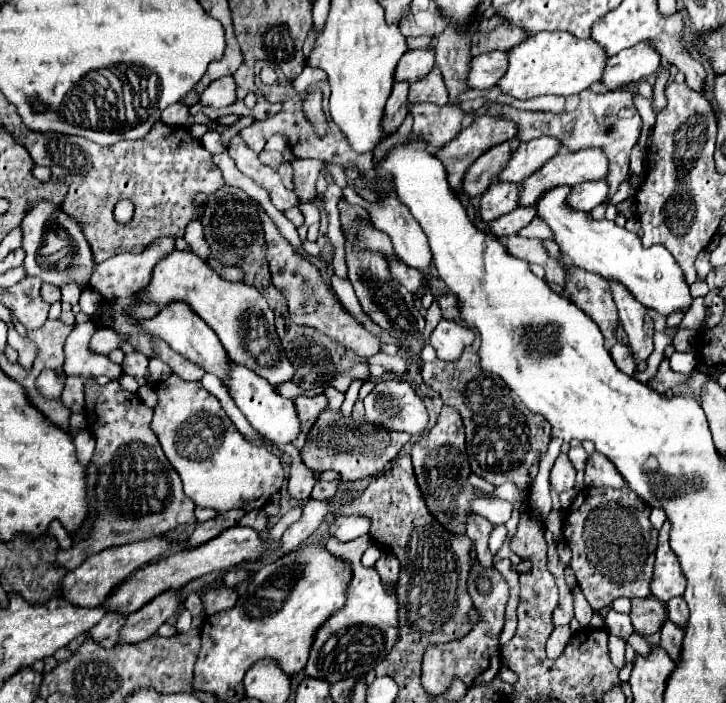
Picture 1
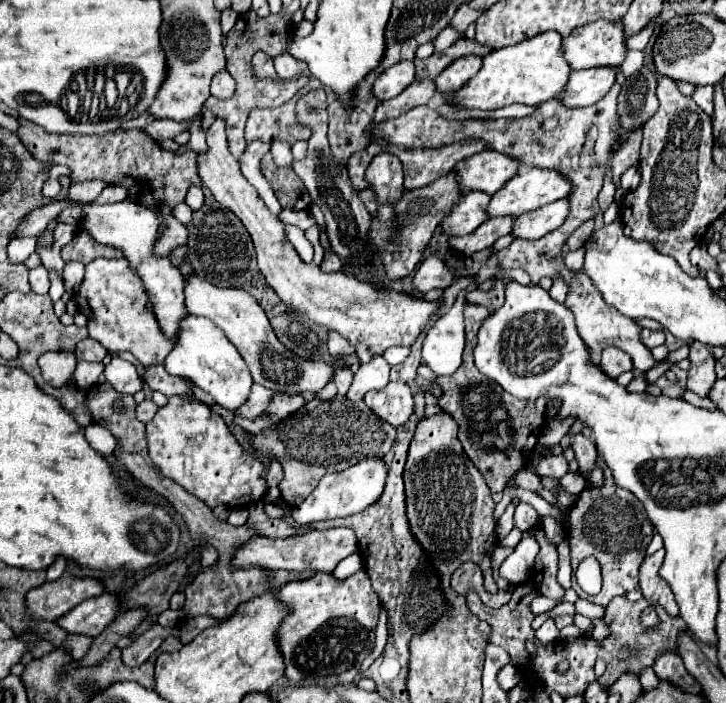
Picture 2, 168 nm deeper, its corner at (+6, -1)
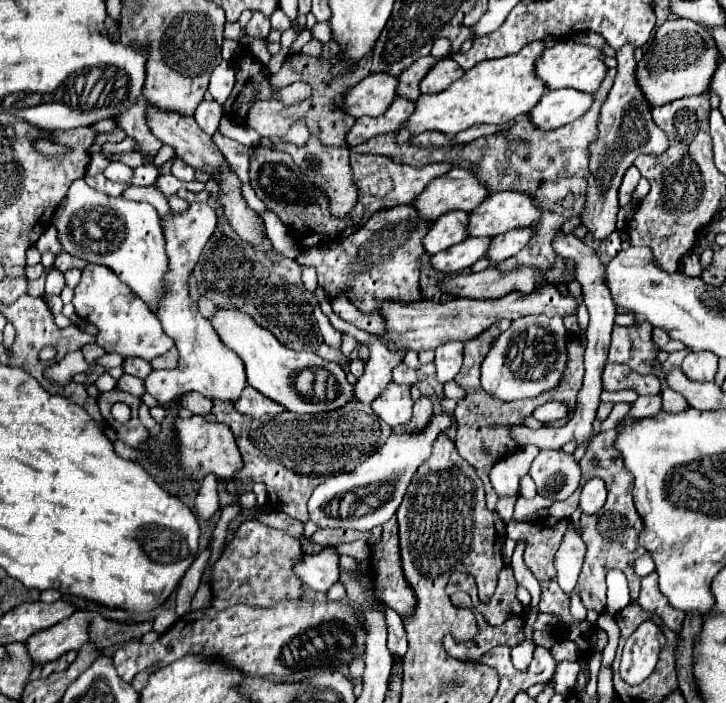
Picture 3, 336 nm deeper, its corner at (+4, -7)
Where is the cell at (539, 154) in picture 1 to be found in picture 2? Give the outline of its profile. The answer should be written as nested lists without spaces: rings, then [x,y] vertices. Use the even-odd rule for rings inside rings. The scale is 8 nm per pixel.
[[[486,149],[482,153],[474,153],[462,163],[456,163],[452,173],[456,173],[460,193],[482,191],[492,195],[502,187],[502,183],[516,175],[518,165],[518,161],[508,159],[506,155]]]

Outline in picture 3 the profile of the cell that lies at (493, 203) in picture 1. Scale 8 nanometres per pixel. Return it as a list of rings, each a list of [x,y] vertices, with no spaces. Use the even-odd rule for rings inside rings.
[[[448,211],[438,217],[434,227],[424,237],[424,249],[434,255],[468,239],[468,217],[470,213],[466,211]]]

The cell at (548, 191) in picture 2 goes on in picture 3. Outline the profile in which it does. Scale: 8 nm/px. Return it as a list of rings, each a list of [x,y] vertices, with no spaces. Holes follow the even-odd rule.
[[[522,191],[492,193],[472,213],[468,223],[470,237],[496,237],[516,227],[540,221],[538,201]]]

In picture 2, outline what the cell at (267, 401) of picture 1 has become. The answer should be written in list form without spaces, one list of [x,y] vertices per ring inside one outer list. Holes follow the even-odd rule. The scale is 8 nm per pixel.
[[[188,315],[188,319],[180,323],[176,345],[164,359],[164,367],[174,377],[190,379],[202,391],[212,395],[218,405],[228,409],[240,407],[250,395],[252,377],[244,359],[240,357],[236,347],[226,339],[226,335],[214,323],[210,323],[210,319],[204,317]]]

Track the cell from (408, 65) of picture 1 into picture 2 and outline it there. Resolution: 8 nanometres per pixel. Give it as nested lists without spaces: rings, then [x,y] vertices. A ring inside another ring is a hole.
[[[400,61],[376,77],[376,81],[372,83],[372,95],[378,101],[392,99],[392,97],[400,95],[402,89],[406,89],[412,81],[414,81],[414,63]]]

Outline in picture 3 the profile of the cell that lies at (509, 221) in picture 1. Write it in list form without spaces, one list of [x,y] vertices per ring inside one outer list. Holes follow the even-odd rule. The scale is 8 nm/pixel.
[[[468,237],[466,241],[432,255],[432,265],[434,265],[434,269],[438,269],[444,275],[468,269],[480,257],[486,255],[490,241],[492,239],[488,239],[488,237]]]

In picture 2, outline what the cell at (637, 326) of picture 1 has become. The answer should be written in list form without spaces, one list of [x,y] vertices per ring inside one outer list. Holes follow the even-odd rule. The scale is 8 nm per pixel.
[[[642,329],[642,343],[648,349],[654,349],[656,345],[664,343],[664,331],[650,331],[650,329]]]

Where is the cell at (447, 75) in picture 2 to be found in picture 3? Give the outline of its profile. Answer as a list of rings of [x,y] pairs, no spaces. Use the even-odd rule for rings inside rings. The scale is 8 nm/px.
[[[442,59],[436,63],[436,67],[432,67],[432,71],[422,79],[420,83],[420,91],[422,93],[440,93],[444,89],[448,89],[448,85],[452,85],[454,81],[458,81],[464,75],[464,69],[454,61],[454,59]]]

